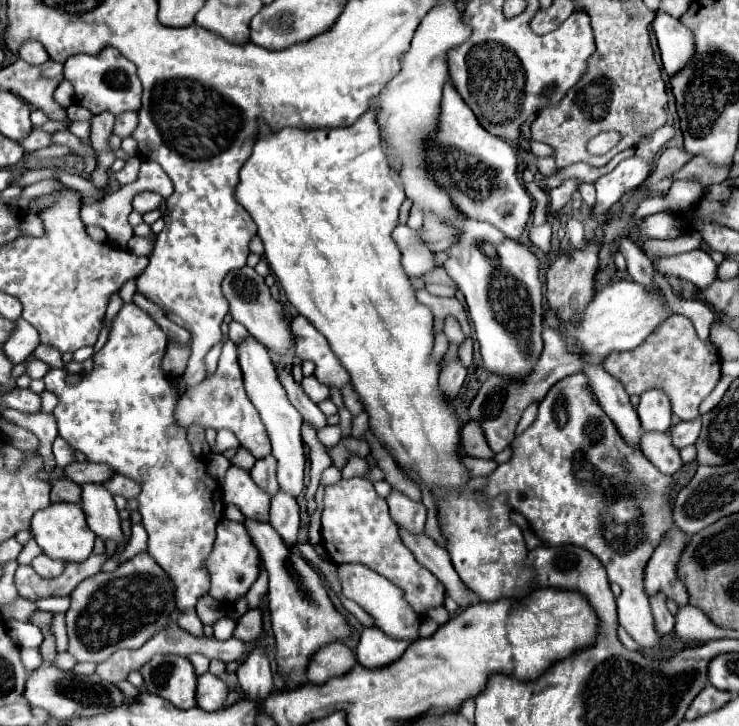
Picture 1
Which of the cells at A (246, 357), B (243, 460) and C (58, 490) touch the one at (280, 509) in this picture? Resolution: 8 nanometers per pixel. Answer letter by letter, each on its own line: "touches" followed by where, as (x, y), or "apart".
A: touches (287, 493)
B: apart
C: apart

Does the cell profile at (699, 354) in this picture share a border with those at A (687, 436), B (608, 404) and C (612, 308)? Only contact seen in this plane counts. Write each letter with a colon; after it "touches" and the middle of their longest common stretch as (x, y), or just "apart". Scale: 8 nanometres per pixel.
A: touches (688, 420)
B: touches (616, 379)
C: touches (641, 343)

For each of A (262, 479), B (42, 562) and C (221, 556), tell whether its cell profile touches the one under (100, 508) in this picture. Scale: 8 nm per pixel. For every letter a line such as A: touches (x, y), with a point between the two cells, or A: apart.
A: apart
B: apart
C: apart

